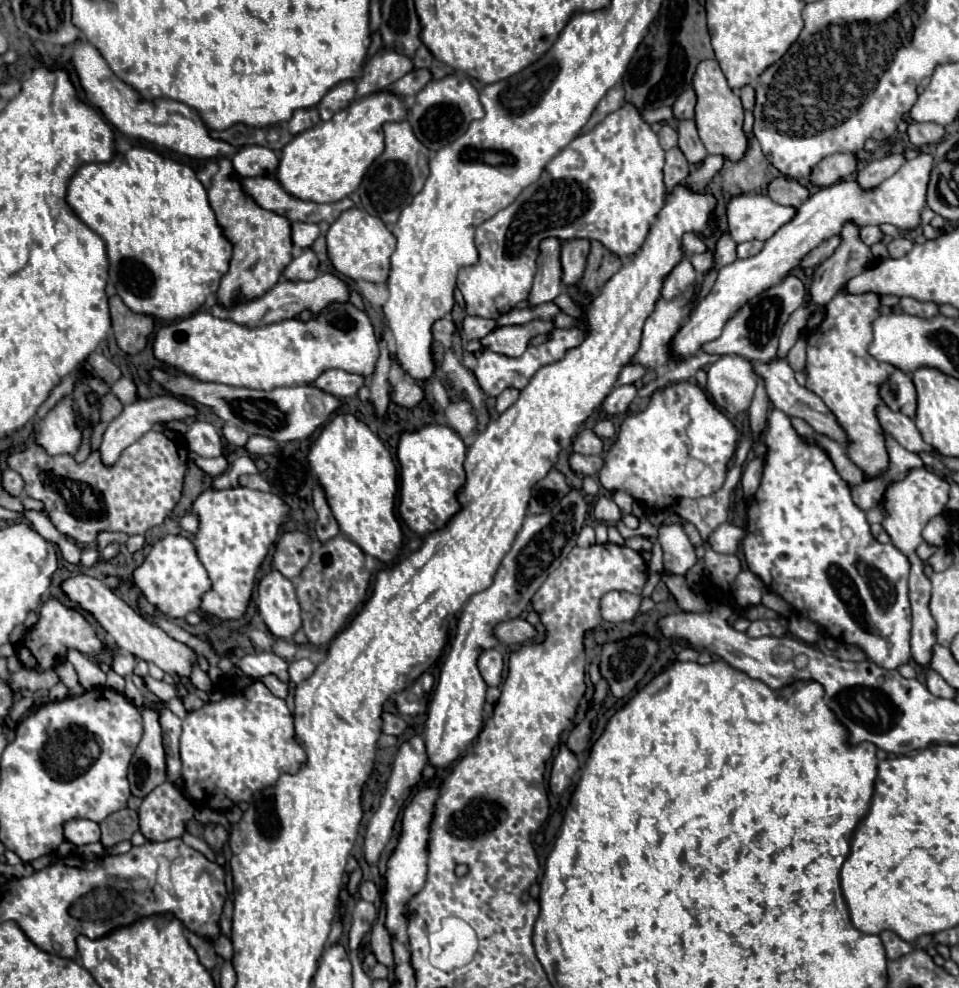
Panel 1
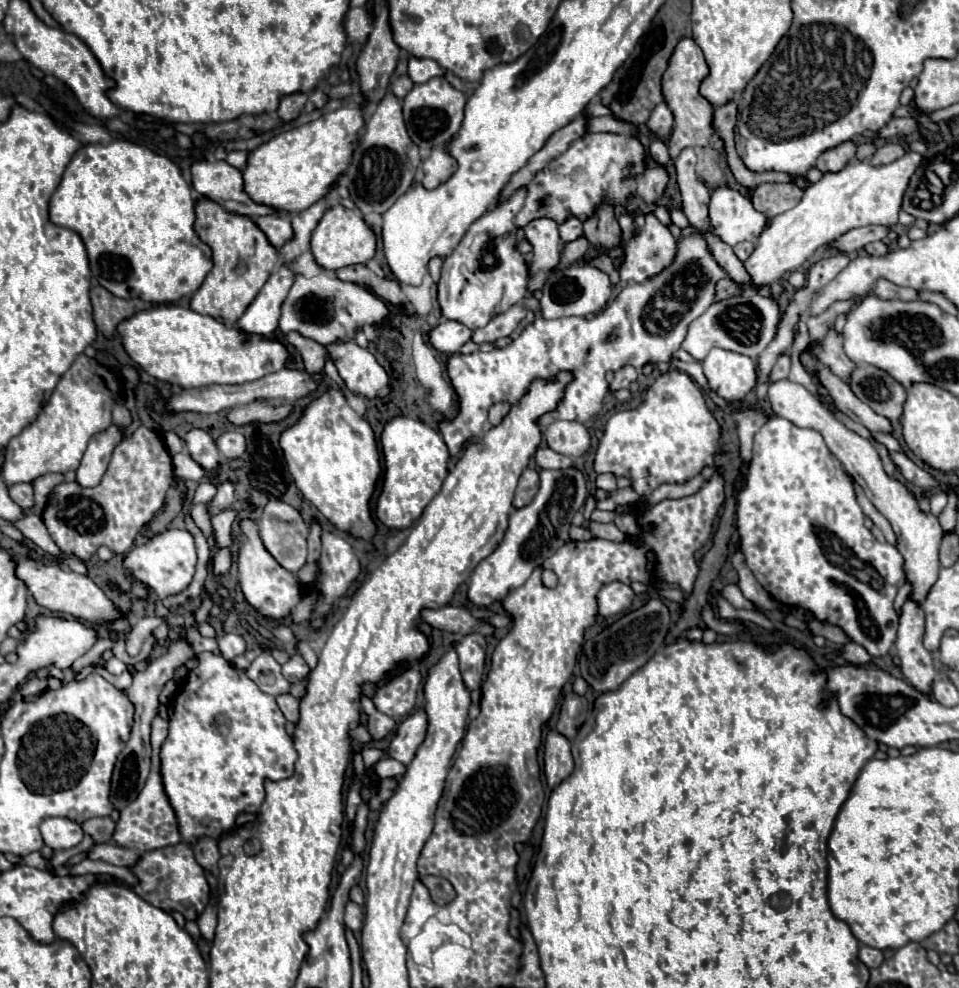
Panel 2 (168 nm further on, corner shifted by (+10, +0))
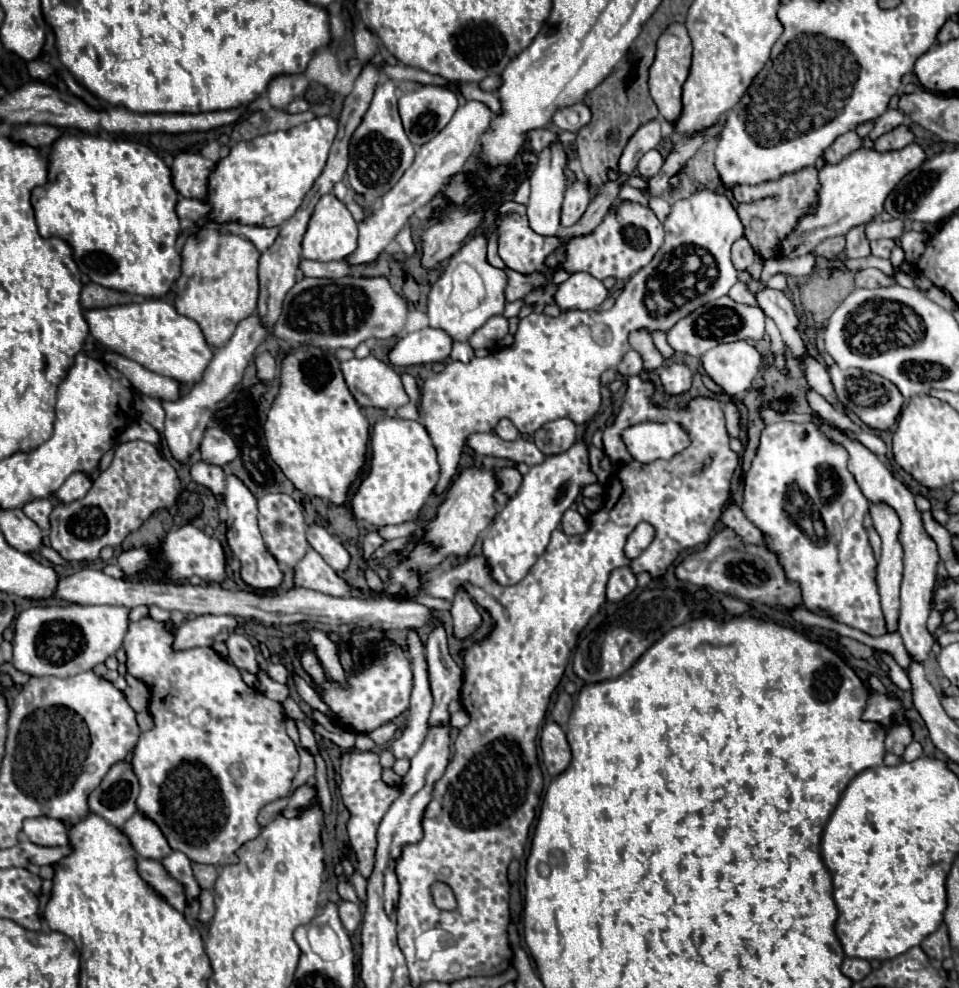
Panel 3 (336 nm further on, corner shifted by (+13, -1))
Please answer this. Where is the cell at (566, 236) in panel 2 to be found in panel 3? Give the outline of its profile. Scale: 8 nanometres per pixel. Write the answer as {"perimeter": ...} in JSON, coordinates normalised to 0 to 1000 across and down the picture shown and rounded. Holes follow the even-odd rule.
{"perimeter":[[[599,183],[596,187],[592,187],[590,197],[588,197],[588,207],[586,207],[586,228],[594,230],[599,228],[607,216],[611,214],[613,205],[617,199],[617,191],[611,183]]]}

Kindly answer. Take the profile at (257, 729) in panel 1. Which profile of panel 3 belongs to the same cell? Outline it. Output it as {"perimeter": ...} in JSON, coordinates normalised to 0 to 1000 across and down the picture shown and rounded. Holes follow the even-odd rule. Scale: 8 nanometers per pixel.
{"perimeter":[[[156,622],[136,631],[129,645],[129,659],[133,665],[131,677],[138,685],[156,695],[154,720],[161,728],[161,736],[146,742],[138,762],[138,780],[146,793],[142,817],[167,837],[181,861],[190,861],[200,873],[234,878],[248,873],[246,859],[271,845],[271,819],[302,803],[313,766],[307,750],[298,744],[298,726],[290,710],[284,710],[269,697],[259,695],[250,677],[236,671],[221,655],[181,659],[179,649],[179,635],[161,629]],[[204,716],[219,722],[219,730],[213,736],[196,734],[196,726]]]}

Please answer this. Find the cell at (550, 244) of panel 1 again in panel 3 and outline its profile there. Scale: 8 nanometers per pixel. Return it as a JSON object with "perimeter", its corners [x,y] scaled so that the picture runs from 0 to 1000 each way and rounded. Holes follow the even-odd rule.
{"perimeter":[[[580,143],[561,155],[561,165],[553,175],[555,193],[553,193],[553,203],[551,203],[551,224],[553,224],[553,230],[563,238],[580,238],[584,230],[584,210],[586,210],[590,187],[592,187],[592,181],[588,175],[590,167],[592,167],[592,157],[586,145]]]}

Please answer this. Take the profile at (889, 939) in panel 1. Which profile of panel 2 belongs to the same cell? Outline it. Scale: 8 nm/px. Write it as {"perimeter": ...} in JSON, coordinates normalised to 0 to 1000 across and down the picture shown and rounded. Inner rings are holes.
{"perimeter":[[[898,957],[896,960],[896,972],[902,974],[906,980],[914,980],[921,974],[921,962],[908,960],[908,957]]]}

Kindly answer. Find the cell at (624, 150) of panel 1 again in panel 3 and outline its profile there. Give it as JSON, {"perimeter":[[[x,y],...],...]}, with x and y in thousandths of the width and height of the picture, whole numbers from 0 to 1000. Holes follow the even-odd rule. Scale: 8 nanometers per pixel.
{"perimeter":[[[496,236],[494,244],[486,246],[463,272],[461,280],[450,288],[446,297],[446,321],[448,331],[465,335],[471,345],[488,345],[488,341],[503,331],[511,321],[521,319],[526,315],[528,276],[523,272],[515,272],[507,264],[507,238]]]}

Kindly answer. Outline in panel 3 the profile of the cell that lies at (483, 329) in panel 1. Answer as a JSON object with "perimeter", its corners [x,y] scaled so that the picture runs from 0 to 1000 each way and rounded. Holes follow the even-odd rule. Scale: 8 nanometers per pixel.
{"perimeter":[[[444,331],[417,341],[405,355],[405,363],[411,371],[459,367],[469,361],[471,347],[473,345],[461,333]]]}

